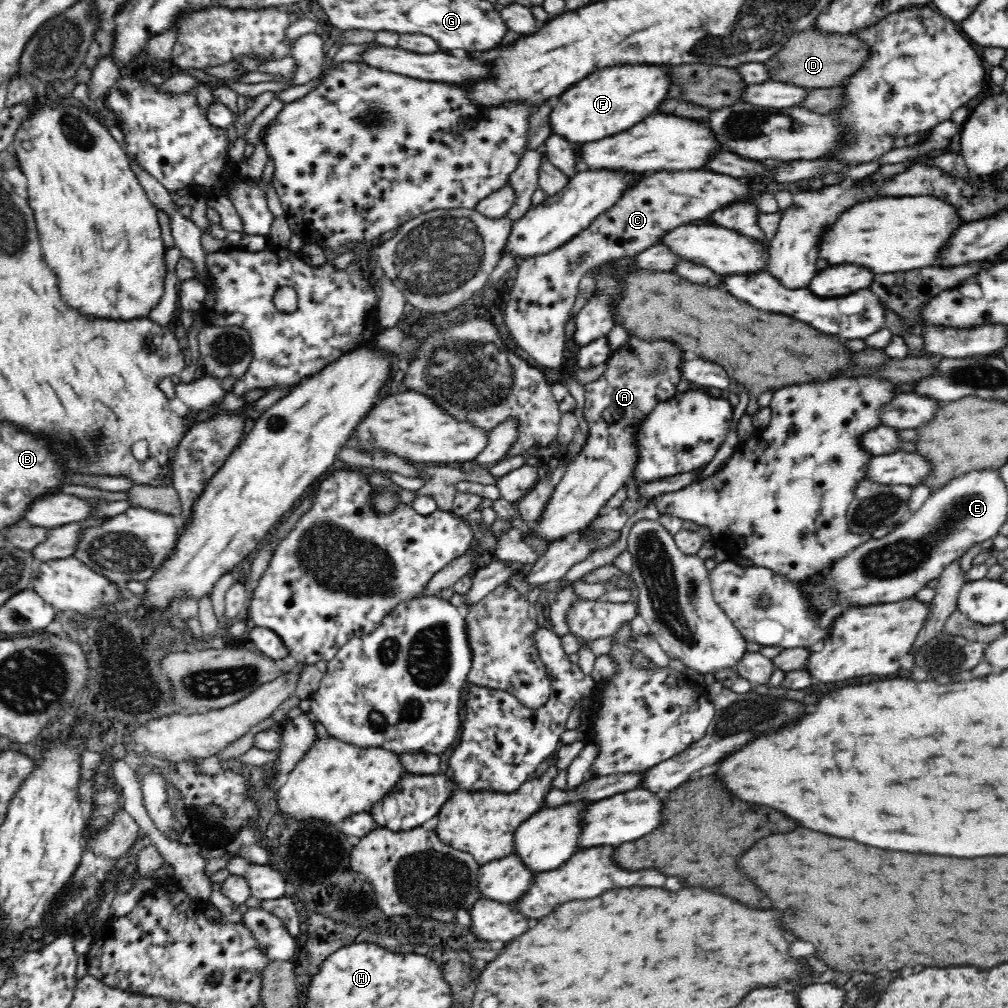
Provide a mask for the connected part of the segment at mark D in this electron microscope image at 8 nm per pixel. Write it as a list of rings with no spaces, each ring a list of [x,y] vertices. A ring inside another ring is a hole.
[[[808,28],[791,36],[780,52],[765,62],[774,81],[786,82],[806,89],[844,86],[871,57],[869,44],[852,35],[826,34]]]

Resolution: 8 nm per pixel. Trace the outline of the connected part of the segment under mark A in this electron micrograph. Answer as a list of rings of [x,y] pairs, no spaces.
[[[628,334],[627,337],[626,342],[614,350],[606,360],[606,372],[598,380],[583,384],[583,416],[589,425],[587,438],[575,456],[566,458],[566,472],[546,505],[542,518],[532,526],[531,532],[535,538],[549,540],[552,543],[554,540],[582,531],[598,517],[598,510],[607,504],[618,490],[625,487],[627,480],[634,474],[635,464],[638,462],[635,436],[643,420],[646,420],[657,404],[667,401],[679,392],[677,384],[683,379],[682,352],[676,348],[676,344],[662,339],[642,339],[633,334]]]

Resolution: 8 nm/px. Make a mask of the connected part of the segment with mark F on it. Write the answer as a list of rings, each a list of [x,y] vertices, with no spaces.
[[[614,66],[602,68],[584,80],[572,84],[554,100],[550,117],[551,130],[572,143],[602,140],[632,128],[646,116],[654,114],[670,90],[670,74],[664,66]]]

